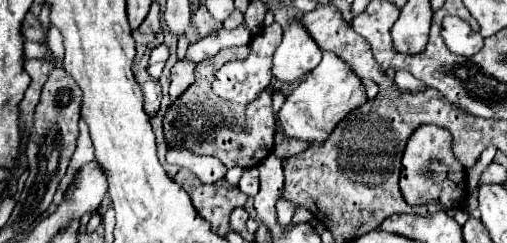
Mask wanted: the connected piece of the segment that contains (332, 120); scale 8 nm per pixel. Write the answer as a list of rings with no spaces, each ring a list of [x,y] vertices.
[[[323,51],[323,61],[287,95],[283,107],[277,113],[277,125],[283,131],[283,141],[299,139],[309,145],[321,145],[335,129],[335,125],[365,101],[367,95],[359,77],[335,53]]]

